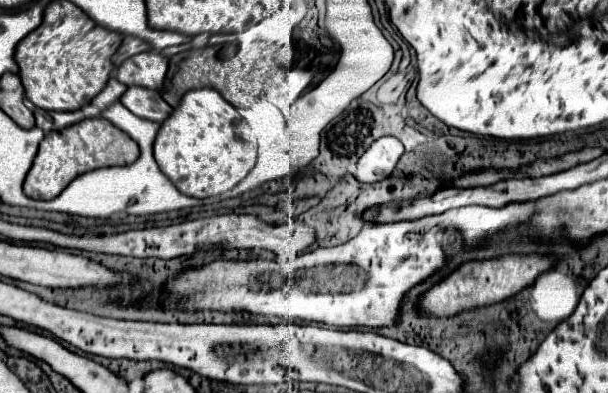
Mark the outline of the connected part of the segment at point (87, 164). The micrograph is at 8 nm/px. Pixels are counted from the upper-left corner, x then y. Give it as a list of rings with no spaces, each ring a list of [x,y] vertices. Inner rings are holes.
[[[103,117],[85,119],[61,131],[47,133],[39,145],[37,157],[33,161],[31,171],[25,179],[25,193],[31,199],[53,199],[57,197],[77,175],[83,175],[93,169],[111,167],[111,165],[129,165],[137,161],[139,147],[133,139],[129,139],[121,129],[109,123]]]

